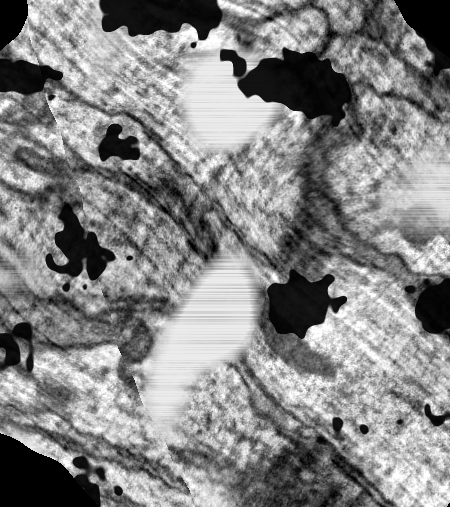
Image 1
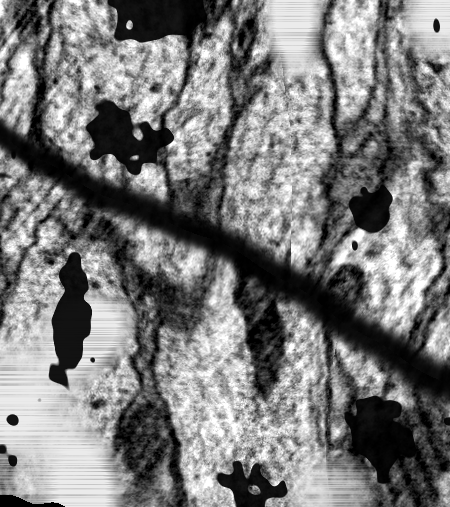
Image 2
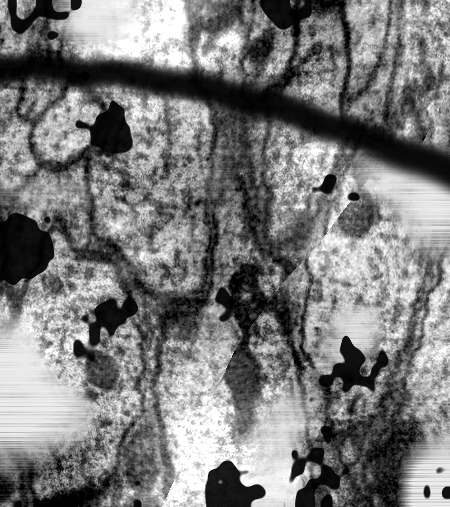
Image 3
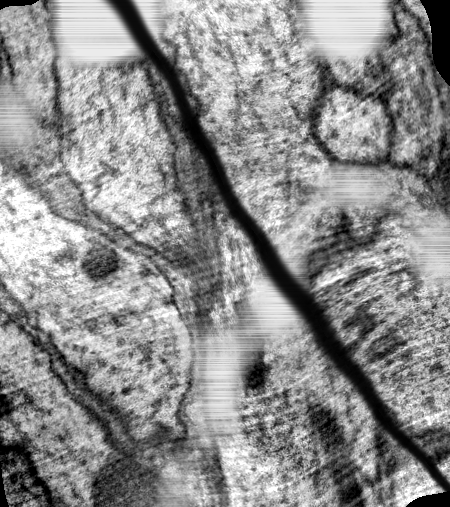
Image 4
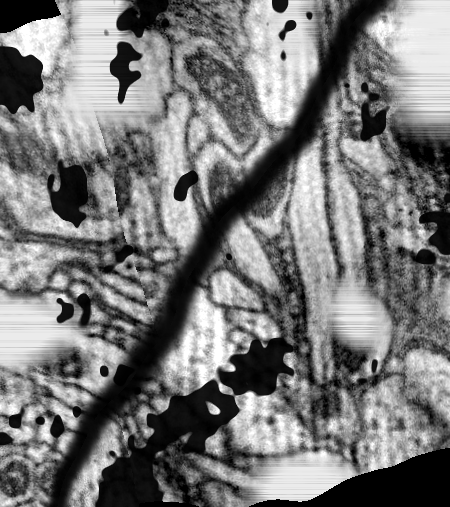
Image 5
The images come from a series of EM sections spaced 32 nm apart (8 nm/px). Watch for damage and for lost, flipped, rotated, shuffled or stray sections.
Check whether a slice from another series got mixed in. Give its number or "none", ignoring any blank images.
5

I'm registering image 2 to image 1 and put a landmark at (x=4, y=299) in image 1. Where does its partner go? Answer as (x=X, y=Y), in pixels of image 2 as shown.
(x=360, y=128)

